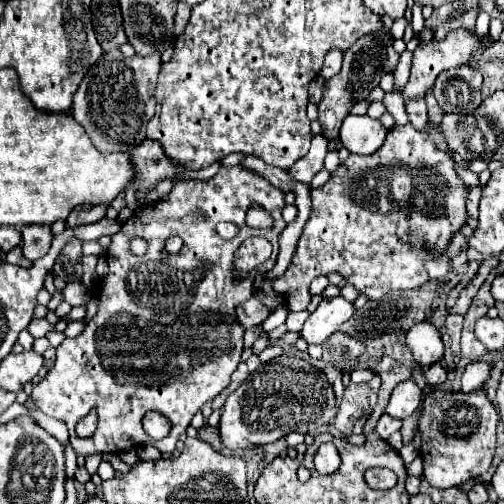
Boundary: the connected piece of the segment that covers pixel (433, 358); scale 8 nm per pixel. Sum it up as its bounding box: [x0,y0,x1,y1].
[407,322,443,368]

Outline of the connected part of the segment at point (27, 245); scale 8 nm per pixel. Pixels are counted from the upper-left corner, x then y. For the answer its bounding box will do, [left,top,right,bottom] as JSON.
[21,224,53,262]

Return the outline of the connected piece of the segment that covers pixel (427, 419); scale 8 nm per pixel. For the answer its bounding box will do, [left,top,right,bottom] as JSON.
[419,390,499,488]

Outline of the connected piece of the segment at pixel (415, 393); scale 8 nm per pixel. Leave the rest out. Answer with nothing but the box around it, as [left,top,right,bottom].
[387,380,421,420]

